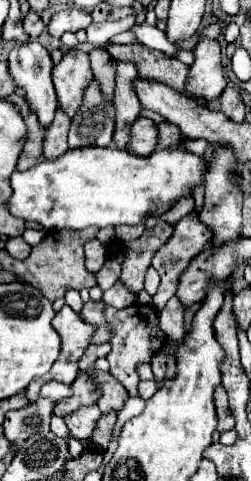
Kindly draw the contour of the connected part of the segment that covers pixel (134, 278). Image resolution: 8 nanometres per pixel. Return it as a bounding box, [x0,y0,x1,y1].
[120,223,172,293]

